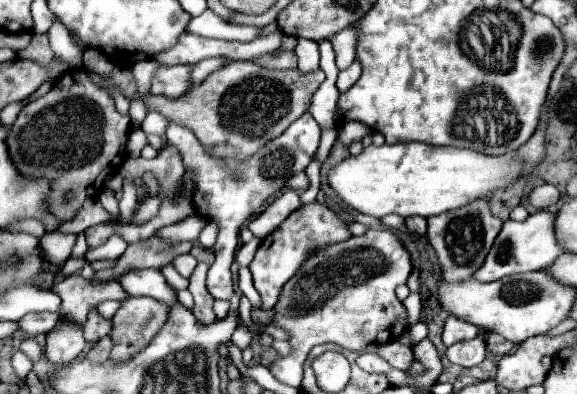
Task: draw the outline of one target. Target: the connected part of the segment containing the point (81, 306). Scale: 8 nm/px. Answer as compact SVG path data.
M71 274L53 286L53 292L61 296L61 320L73 320L77 324L85 324L89 316L89 308L99 306L105 300L123 302L129 294L121 288L117 280L97 282L85 280L77 274Z

